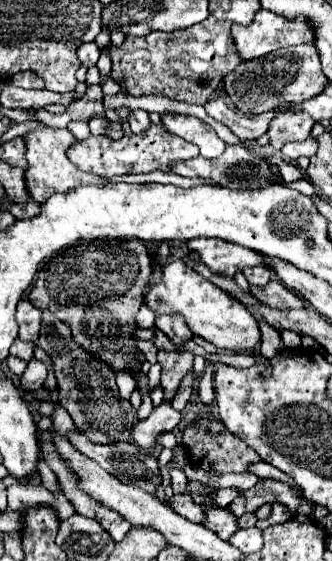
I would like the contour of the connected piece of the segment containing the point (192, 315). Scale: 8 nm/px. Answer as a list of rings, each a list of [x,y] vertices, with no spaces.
[[[181,260],[163,264],[161,274],[163,278],[155,286],[147,288],[145,294],[145,304],[155,312],[155,316],[181,314],[185,324],[191,328],[195,336],[215,344],[217,348],[239,352],[251,352],[257,348],[257,344],[261,342],[259,324],[255,322],[255,318],[251,318],[251,314],[243,304],[235,302],[235,298],[219,290],[215,284],[207,282],[203,276],[185,266]]]

